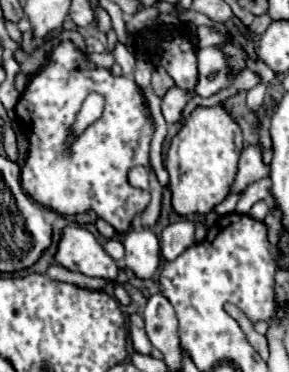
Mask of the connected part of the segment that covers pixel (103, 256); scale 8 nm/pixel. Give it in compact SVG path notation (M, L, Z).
M67 226L63 230L55 260L67 270L81 272L91 278L103 278L107 282L115 282L119 274L115 260L83 226Z

